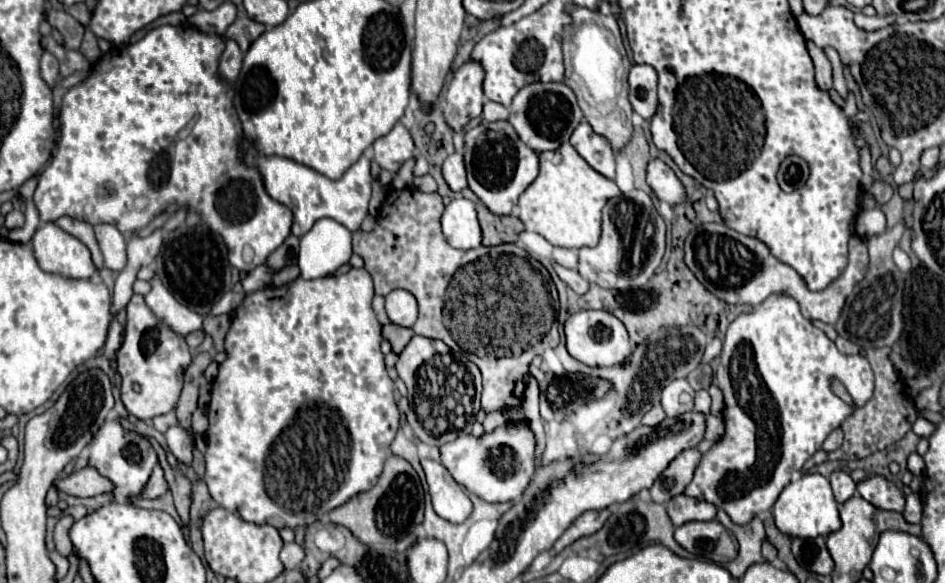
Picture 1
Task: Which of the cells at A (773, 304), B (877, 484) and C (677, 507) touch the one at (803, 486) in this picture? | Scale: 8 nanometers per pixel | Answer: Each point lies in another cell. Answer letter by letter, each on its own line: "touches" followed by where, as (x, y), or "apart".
A: touches (780, 493)
B: apart
C: apart

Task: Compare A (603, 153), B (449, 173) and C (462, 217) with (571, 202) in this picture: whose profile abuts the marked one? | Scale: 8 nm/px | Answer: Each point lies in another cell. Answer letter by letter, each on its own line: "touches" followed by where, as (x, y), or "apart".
A: touches (588, 162)
B: apart
C: apart

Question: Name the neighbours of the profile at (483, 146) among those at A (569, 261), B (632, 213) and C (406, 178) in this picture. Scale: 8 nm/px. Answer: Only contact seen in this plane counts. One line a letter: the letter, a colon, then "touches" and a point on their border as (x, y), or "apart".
A: apart
B: apart
C: apart

